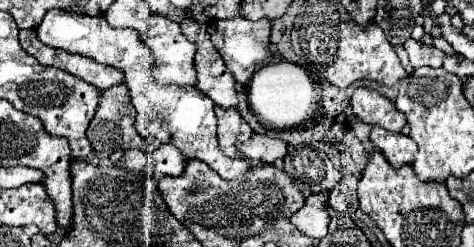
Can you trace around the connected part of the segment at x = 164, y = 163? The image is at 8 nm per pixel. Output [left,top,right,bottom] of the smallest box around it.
[147,144,187,178]

